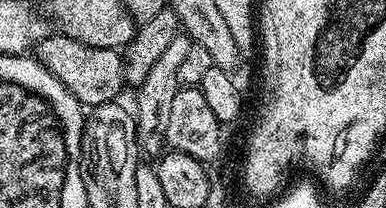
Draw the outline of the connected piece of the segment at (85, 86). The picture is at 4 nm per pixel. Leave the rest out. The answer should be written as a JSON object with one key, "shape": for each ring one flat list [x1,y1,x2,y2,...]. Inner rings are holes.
{"shape":[[49,35,48,38,36,46,34,50,36,60,40,61,62,83,72,92,80,101,81,106,95,107,97,105,115,102,120,96,120,88,125,88,124,80,124,59,123,56,115,49,103,49,102,47,90,47,86,43,78,43,74,39,63,35]]}

